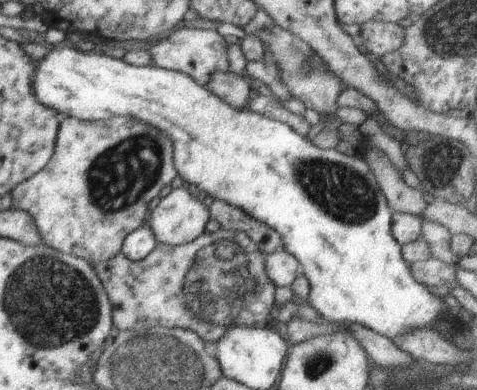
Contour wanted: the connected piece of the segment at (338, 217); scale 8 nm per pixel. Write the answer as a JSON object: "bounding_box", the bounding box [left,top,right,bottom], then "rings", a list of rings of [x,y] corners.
{"bounding_box":[34,47,446,340],"rings":[[[73,47],[53,48],[41,62],[36,62],[36,74],[34,77],[34,90],[38,100],[47,107],[57,110],[60,117],[73,116],[85,121],[105,121],[117,116],[128,116],[133,120],[140,121],[145,125],[157,128],[163,135],[167,135],[173,143],[173,157],[175,157],[175,169],[186,185],[195,185],[202,195],[209,194],[214,201],[219,200],[235,207],[263,222],[274,229],[280,236],[282,248],[287,253],[294,255],[300,263],[301,273],[306,277],[310,285],[308,303],[321,314],[327,322],[351,322],[361,324],[379,335],[392,340],[395,336],[412,332],[414,329],[432,328],[438,315],[446,308],[444,299],[431,295],[427,287],[421,285],[411,273],[410,266],[402,256],[402,245],[393,237],[391,231],[392,210],[387,205],[385,196],[375,179],[369,164],[361,157],[347,156],[335,149],[322,149],[314,145],[311,140],[295,132],[287,123],[270,119],[262,114],[255,113],[247,108],[237,109],[231,107],[225,100],[219,99],[205,86],[196,82],[189,75],[172,69],[157,66],[136,66],[128,64],[123,58],[115,58],[107,54],[97,55],[94,52],[81,52]]]}

